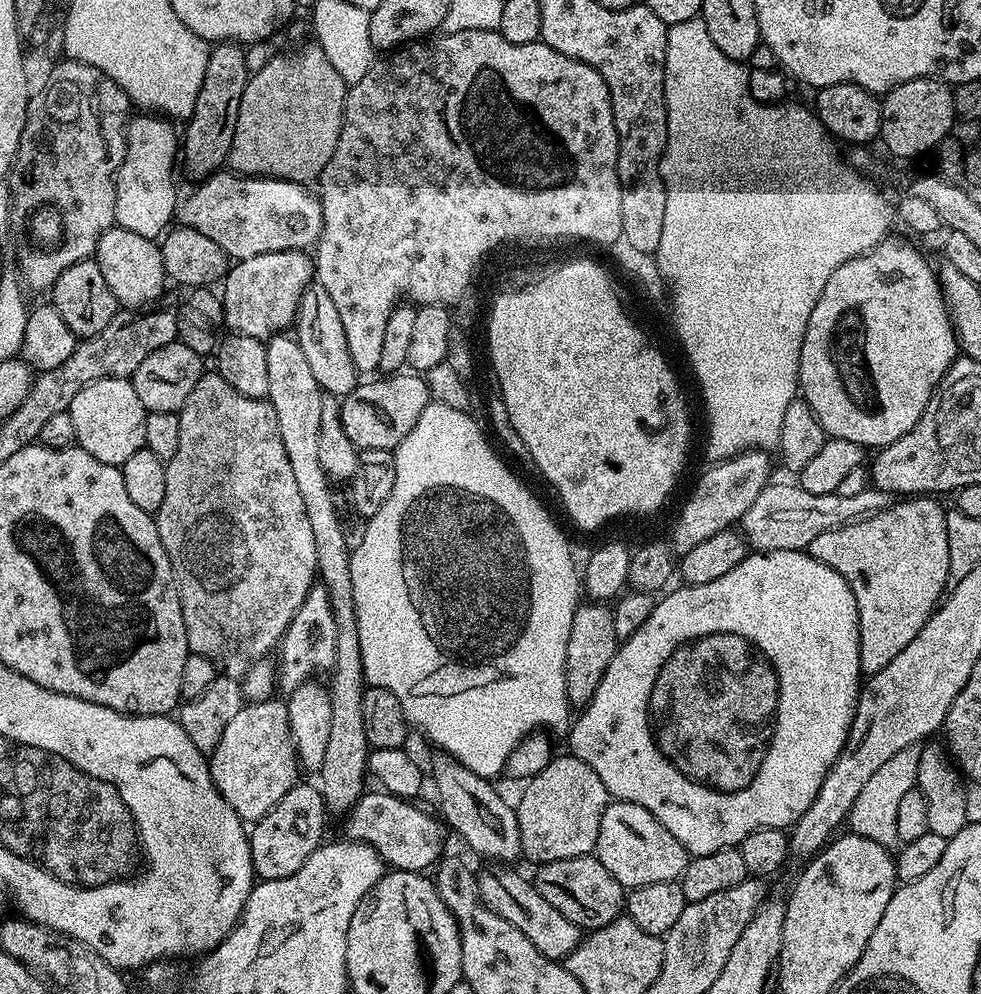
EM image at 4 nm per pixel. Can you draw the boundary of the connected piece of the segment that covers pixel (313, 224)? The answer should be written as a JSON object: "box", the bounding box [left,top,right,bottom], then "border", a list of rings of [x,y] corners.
{"box":[175,170,322,261],"border":[[[221,170],[215,172],[213,176],[207,180],[199,181],[195,185],[197,188],[189,194],[188,197],[181,199],[176,205],[175,219],[181,225],[190,230],[198,230],[198,234],[206,234],[206,238],[210,238],[210,242],[218,242],[218,246],[224,255],[231,258],[233,261],[245,260],[246,258],[254,258],[254,254],[270,254],[280,250],[312,250],[320,240],[322,234],[322,206],[319,199],[315,195],[308,193],[309,189],[302,184],[296,184],[292,180],[276,180],[273,176],[246,176],[237,174],[232,170]]]}

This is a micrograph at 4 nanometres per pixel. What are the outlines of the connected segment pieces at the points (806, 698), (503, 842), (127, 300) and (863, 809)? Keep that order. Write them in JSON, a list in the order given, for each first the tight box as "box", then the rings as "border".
[{"box":[567,550,862,857],"border":[[[804,550],[753,551],[742,562],[738,562],[738,566],[734,566],[734,570],[730,570],[730,574],[722,574],[722,578],[714,578],[714,582],[679,587],[676,589],[673,587],[671,591],[664,594],[669,594],[669,596],[661,595],[654,606],[654,614],[650,614],[650,618],[646,618],[643,626],[639,630],[634,630],[634,634],[630,634],[630,638],[617,647],[614,658],[610,658],[610,666],[606,666],[606,674],[602,674],[602,682],[598,682],[598,690],[594,690],[594,698],[590,698],[590,702],[583,705],[581,712],[584,713],[577,720],[575,717],[567,735],[569,734],[568,744],[572,747],[569,748],[571,755],[577,756],[582,762],[586,762],[586,766],[590,766],[594,770],[594,774],[598,774],[598,778],[602,778],[602,786],[606,786],[608,795],[612,800],[634,802],[638,806],[650,810],[650,814],[654,814],[654,818],[658,818],[658,822],[662,822],[662,826],[666,826],[666,830],[670,830],[670,834],[674,834],[674,838],[678,838],[678,842],[682,842],[682,846],[688,852],[689,857],[694,857],[702,854],[714,854],[723,848],[735,848],[740,845],[742,838],[746,838],[746,834],[750,834],[754,830],[762,830],[763,828],[791,829],[796,820],[802,818],[802,814],[806,814],[810,802],[814,802],[818,790],[826,778],[828,767],[838,758],[838,754],[846,742],[852,719],[856,713],[856,703],[860,697],[862,687],[860,623],[858,622],[858,606],[854,602],[854,594],[850,590],[850,586],[846,586],[846,578],[842,578],[842,574],[830,570],[830,566],[818,562]]]},{"box":[430,751,520,862],"border":[[[437,751],[430,768],[430,780],[436,783],[436,800],[440,803],[439,815],[445,825],[452,828],[464,839],[464,844],[472,852],[485,856],[488,862],[516,862],[520,860],[520,835],[516,809],[507,804],[492,789],[493,781],[474,774],[462,762],[458,762],[447,752]]]},{"box":[94,226,166,310],"border":[[[113,226],[106,229],[102,238],[98,238],[94,259],[98,270],[102,270],[102,278],[106,278],[106,286],[110,286],[117,305],[125,309],[140,310],[155,305],[155,300],[164,292],[166,277],[160,245],[156,240],[142,238],[142,234],[134,234],[134,230]]]},{"box":[846,748,920,850],"border":[[[907,748],[898,750],[894,758],[889,758],[866,782],[858,798],[854,798],[854,806],[850,810],[846,824],[855,835],[870,838],[870,842],[878,842],[886,849],[892,850],[898,844],[897,811],[901,799],[917,787],[916,775],[918,774],[920,748]]]}]

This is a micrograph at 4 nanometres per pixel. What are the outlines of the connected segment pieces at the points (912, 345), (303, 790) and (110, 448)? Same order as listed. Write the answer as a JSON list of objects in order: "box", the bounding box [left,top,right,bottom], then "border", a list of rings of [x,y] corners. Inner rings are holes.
[{"box":[798,238,958,450],"border":[[[885,238],[881,244],[875,244],[869,252],[863,252],[858,258],[850,258],[842,262],[842,266],[838,266],[838,270],[830,274],[830,279],[822,289],[822,295],[818,297],[818,302],[814,302],[814,310],[810,313],[810,322],[806,326],[798,366],[799,395],[808,403],[810,410],[814,410],[825,434],[831,438],[846,438],[846,442],[858,442],[858,446],[862,446],[865,450],[879,450],[890,446],[898,442],[902,434],[914,430],[918,418],[922,418],[930,398],[940,385],[940,380],[958,355],[956,331],[952,325],[952,315],[948,312],[948,303],[944,300],[944,292],[940,289],[937,269],[928,265],[927,258],[914,245],[907,244],[904,240],[892,239]]]},{"box":[248,782,326,880],"border":[[[297,782],[285,796],[260,820],[251,825],[248,841],[252,851],[252,871],[260,880],[273,880],[274,878],[290,878],[314,854],[314,850],[319,848],[324,836],[324,816],[326,809],[324,806],[324,795],[320,793],[319,787],[315,783],[304,784]]]},{"box":[67,378,148,466],"border":[[[102,378],[98,382],[90,382],[90,386],[82,386],[82,390],[74,394],[74,402],[70,402],[67,411],[70,414],[70,422],[74,422],[76,444],[86,450],[86,454],[94,454],[98,462],[119,466],[126,462],[126,458],[130,458],[130,454],[144,447],[148,413],[145,412],[142,401],[138,399],[131,379]]]}]

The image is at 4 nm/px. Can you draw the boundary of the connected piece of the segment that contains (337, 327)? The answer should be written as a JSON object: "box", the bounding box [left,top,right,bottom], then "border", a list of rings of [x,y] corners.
{"box":[294,284,358,398],"border":[[[309,284],[302,294],[302,302],[298,302],[294,335],[298,346],[302,346],[302,354],[314,374],[314,382],[318,382],[321,393],[343,398],[356,389],[358,373],[350,358],[350,346],[346,346],[346,334],[342,331],[338,310],[330,294],[326,294],[320,284]]]}

